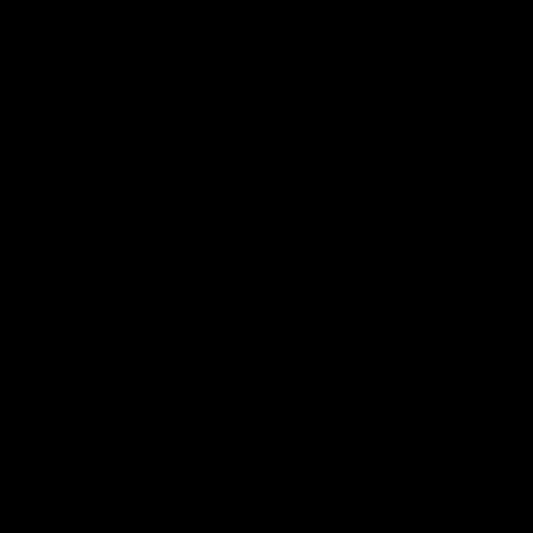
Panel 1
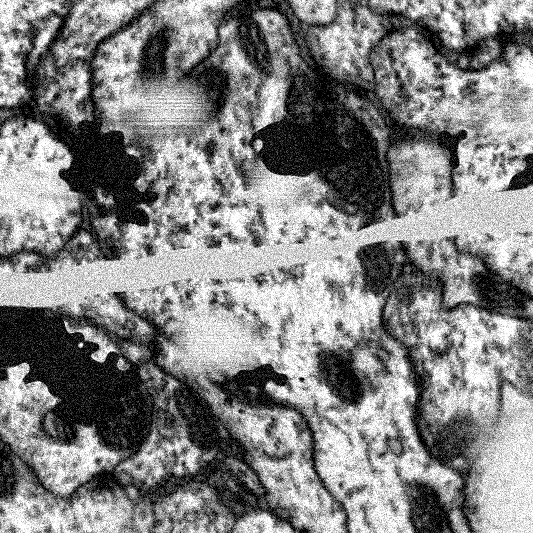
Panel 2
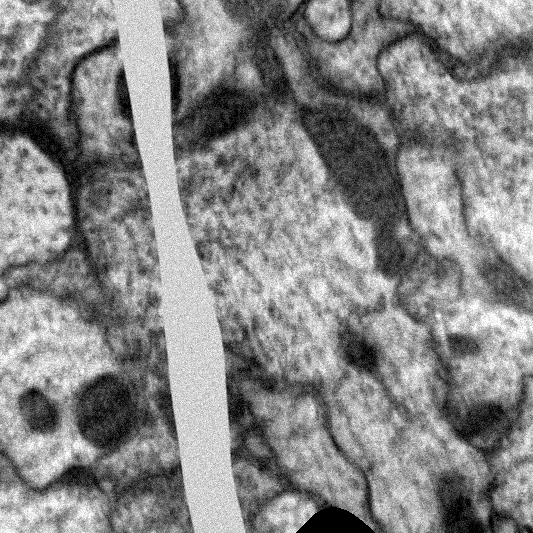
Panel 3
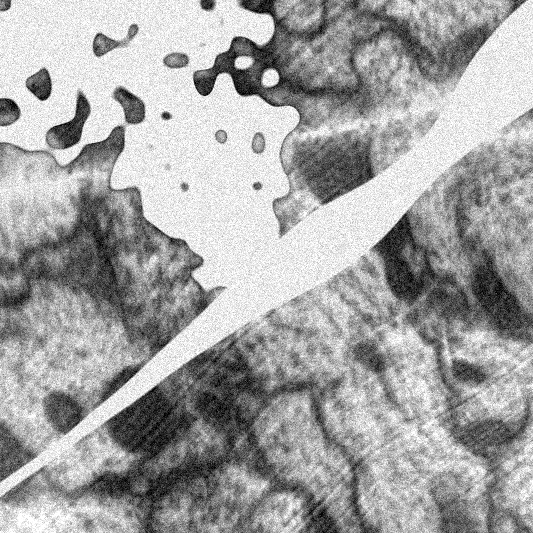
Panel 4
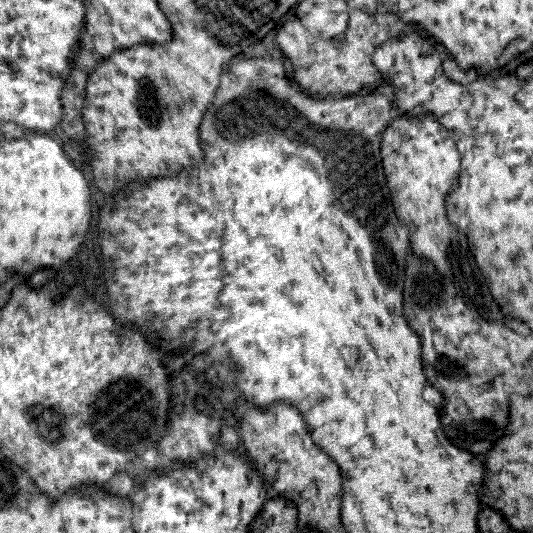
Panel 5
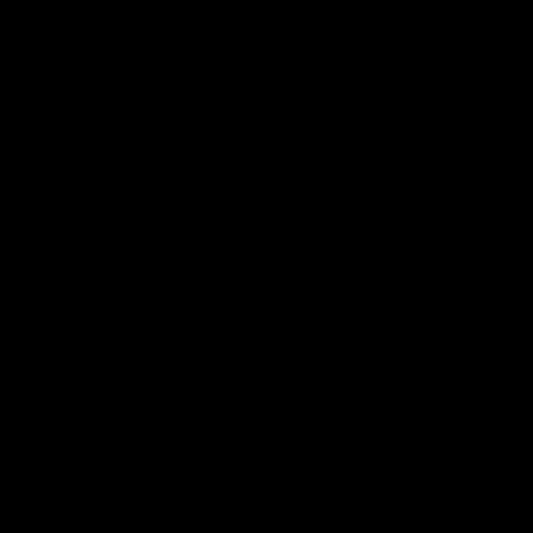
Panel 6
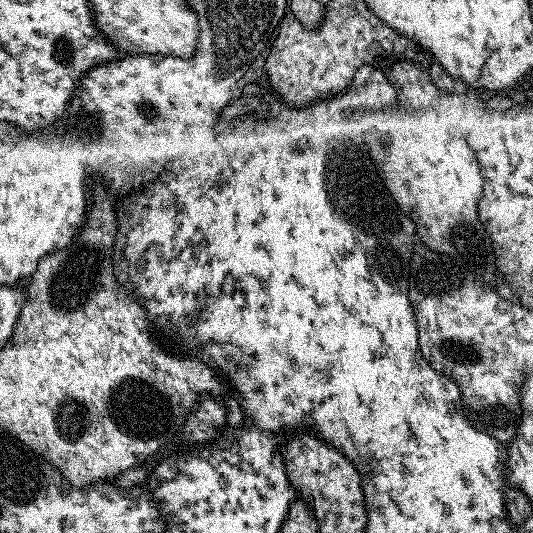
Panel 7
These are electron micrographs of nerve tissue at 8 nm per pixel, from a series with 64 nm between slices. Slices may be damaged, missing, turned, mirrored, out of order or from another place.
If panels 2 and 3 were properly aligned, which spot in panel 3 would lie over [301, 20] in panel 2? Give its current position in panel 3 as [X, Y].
[317, 38]

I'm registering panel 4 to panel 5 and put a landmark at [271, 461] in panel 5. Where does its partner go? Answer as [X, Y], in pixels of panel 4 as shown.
[282, 450]

